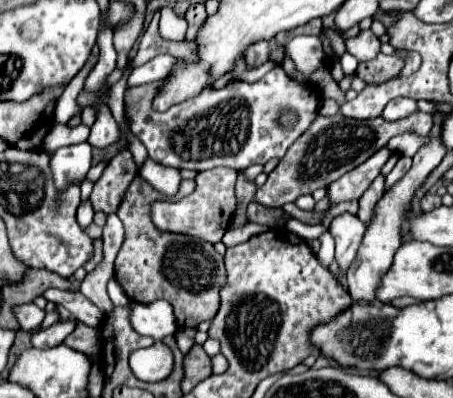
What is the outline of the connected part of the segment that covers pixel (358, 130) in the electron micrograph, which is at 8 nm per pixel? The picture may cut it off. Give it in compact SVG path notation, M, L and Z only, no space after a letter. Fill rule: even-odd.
M417 111L397 121L385 121L383 117L359 121L359 119L347 119L339 113L333 117L319 115L313 121L313 125L289 147L287 155L279 161L279 165L269 173L267 183L257 189L255 201L267 207L281 207L283 203L295 201L303 193L313 193L319 187L329 187L331 181L355 169L357 165L367 161L369 155L385 147L391 137L407 131L413 131L419 137L423 137L431 131L431 125L433 125L433 115L427 115L423 111Z

